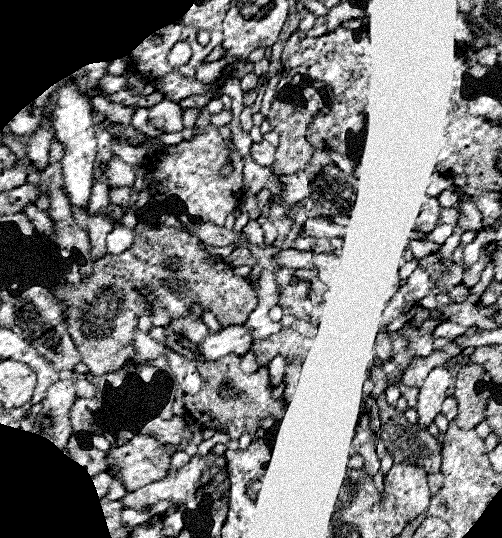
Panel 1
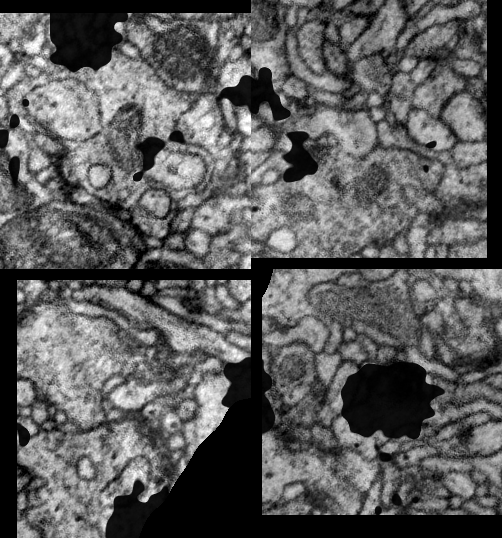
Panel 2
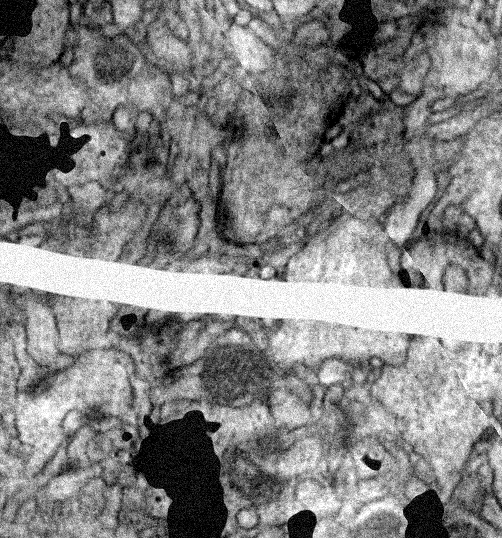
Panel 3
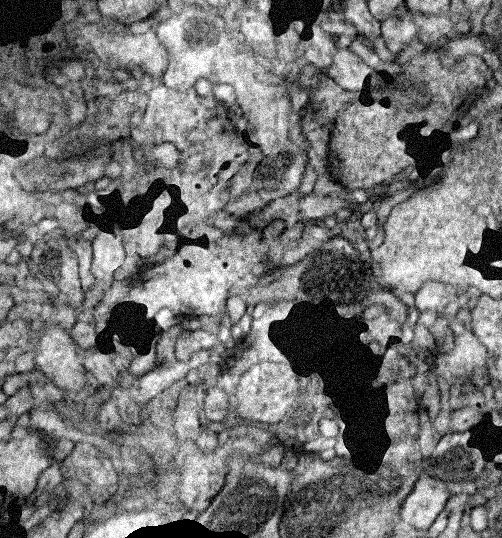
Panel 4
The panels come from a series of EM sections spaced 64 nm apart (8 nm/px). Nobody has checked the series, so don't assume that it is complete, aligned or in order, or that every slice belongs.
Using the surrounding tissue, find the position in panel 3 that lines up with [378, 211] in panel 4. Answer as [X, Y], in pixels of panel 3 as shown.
[275, 263]

